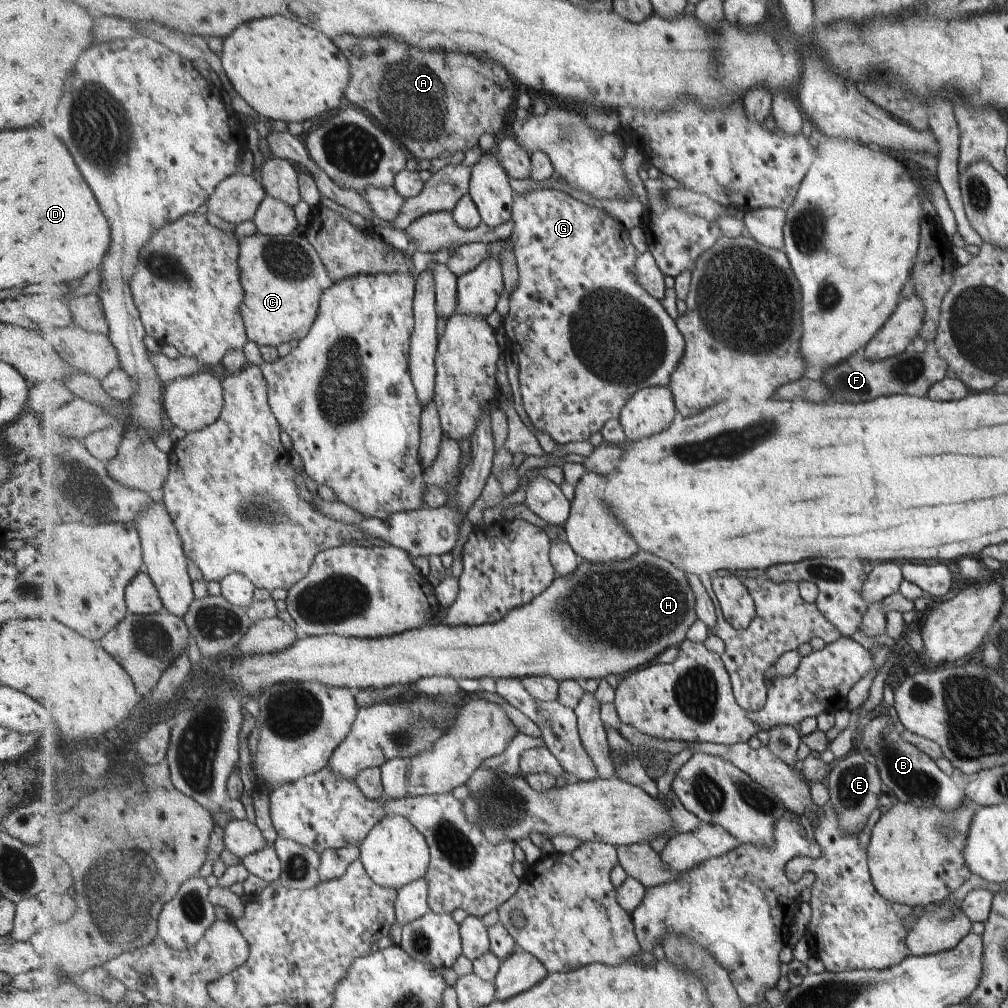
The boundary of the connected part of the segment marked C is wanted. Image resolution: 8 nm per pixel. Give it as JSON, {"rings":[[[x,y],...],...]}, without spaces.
{"rings":[[[257,232],[250,237],[240,238],[239,241],[241,250],[238,265],[241,270],[242,285],[246,290],[246,298],[243,301],[241,312],[246,324],[248,340],[253,341],[257,346],[276,347],[305,338],[314,325],[323,292],[333,287],[335,282],[329,276],[315,247],[305,234],[271,236]]]}

